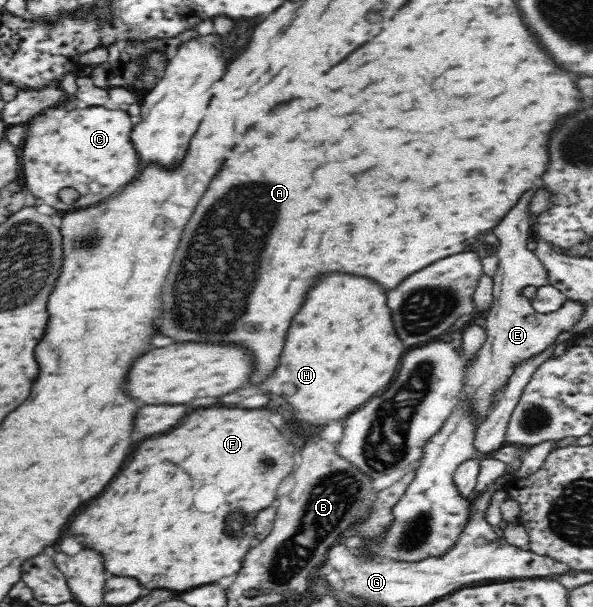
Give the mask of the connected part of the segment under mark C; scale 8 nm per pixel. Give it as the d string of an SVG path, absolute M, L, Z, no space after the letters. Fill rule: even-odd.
M47 108L45 113L35 116L25 125L24 182L33 191L37 203L47 203L61 211L97 203L135 179L139 171L139 155L131 131L133 121L123 109ZM63 187L73 187L79 191L79 199L73 205L59 199L59 189Z

